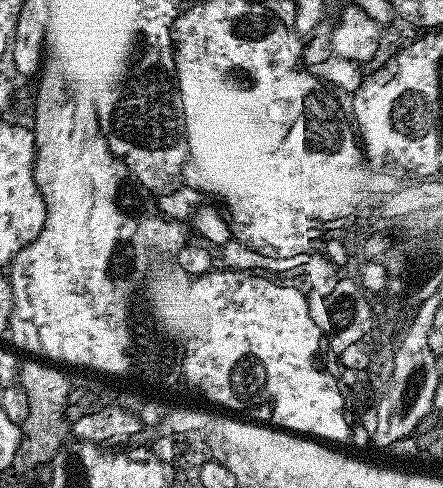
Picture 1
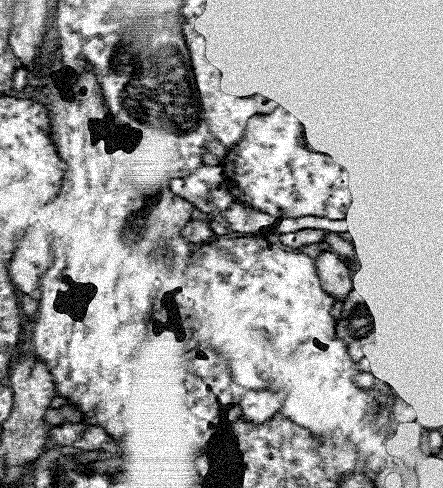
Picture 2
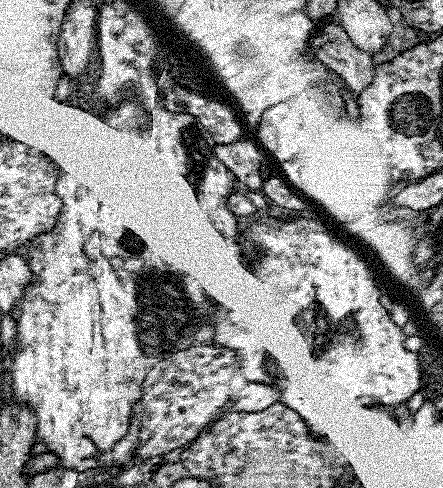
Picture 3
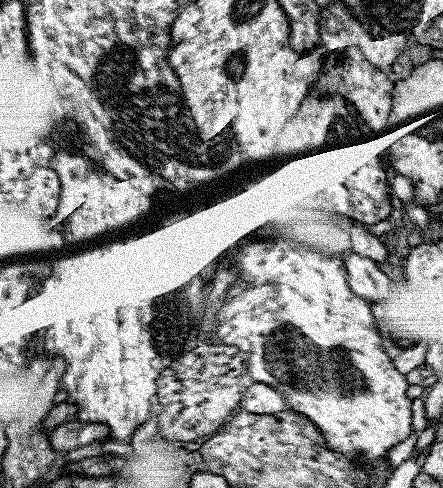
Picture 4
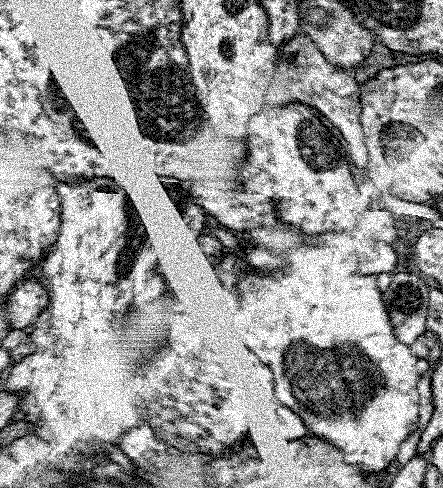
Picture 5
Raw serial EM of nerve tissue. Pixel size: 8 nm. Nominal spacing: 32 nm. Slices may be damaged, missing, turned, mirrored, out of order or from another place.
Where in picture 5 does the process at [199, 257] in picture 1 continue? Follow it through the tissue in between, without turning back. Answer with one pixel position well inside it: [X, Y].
[208, 246]

